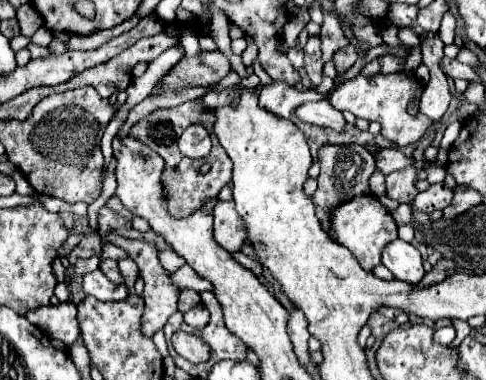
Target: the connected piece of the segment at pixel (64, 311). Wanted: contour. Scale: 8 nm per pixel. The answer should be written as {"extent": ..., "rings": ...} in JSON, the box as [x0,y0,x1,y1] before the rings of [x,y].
{"extent":[26,302,80,350],"rings":[[[60,302],[58,306],[50,304],[50,306],[34,308],[30,310],[30,314],[26,314],[26,318],[34,326],[42,328],[42,332],[46,332],[50,338],[60,340],[66,346],[66,350],[70,350],[80,336],[74,302]]]}

